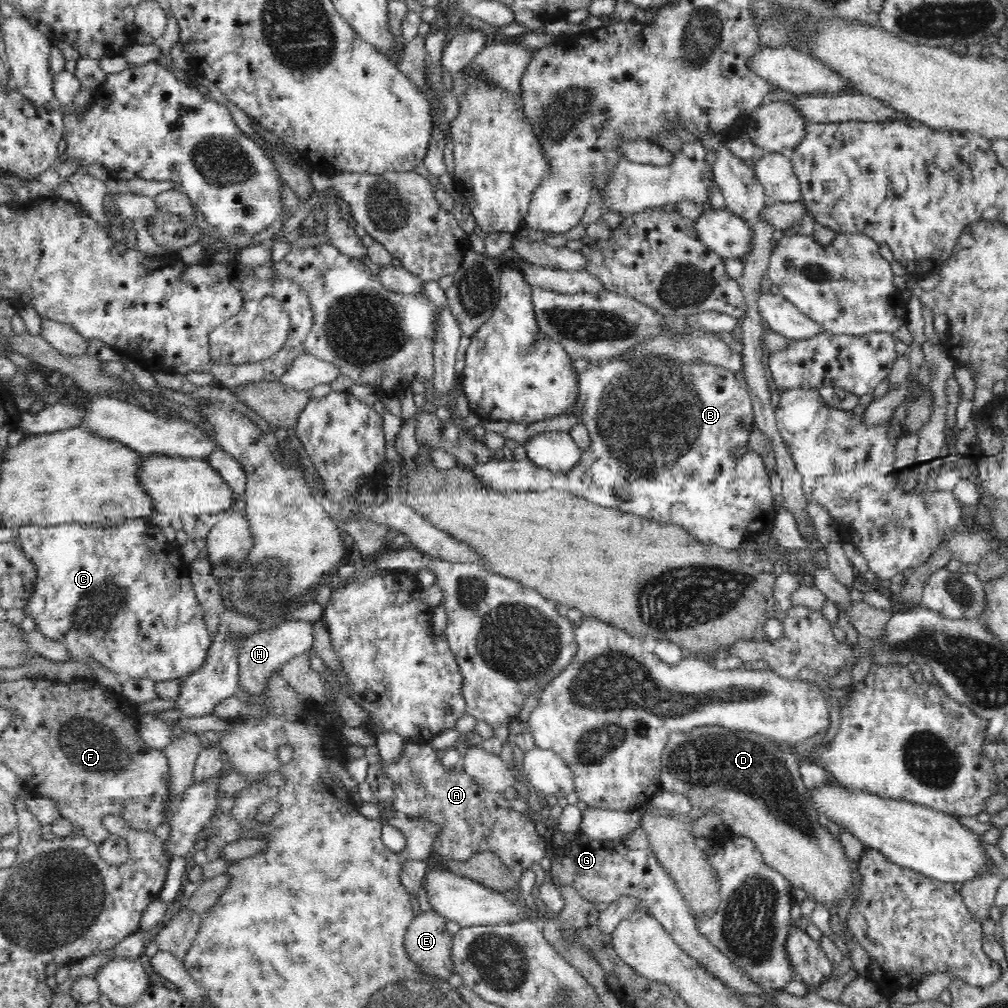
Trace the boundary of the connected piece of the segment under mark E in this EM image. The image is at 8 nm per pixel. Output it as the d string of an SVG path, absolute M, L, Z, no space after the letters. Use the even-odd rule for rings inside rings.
M422 911L414 917L405 936L409 959L426 974L452 981L452 938L444 924L447 919L436 911Z

